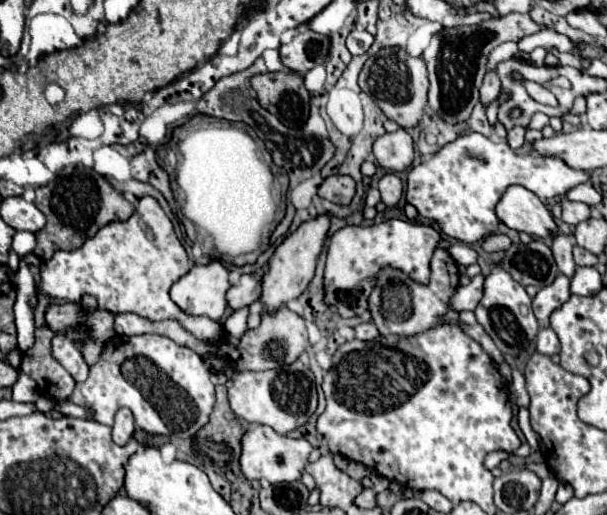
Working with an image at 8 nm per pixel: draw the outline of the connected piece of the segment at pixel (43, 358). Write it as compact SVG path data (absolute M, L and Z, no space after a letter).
M49 326L35 328L35 344L21 356L21 372L35 380L41 396L65 402L69 400L75 382L51 354L53 336L55 332Z

